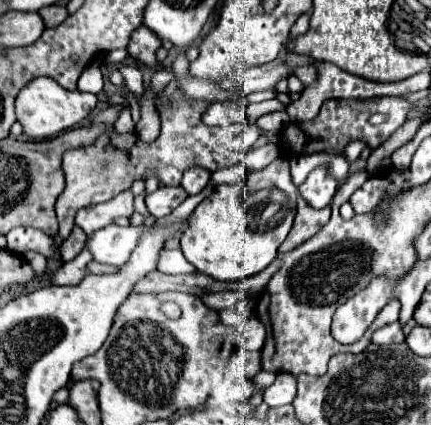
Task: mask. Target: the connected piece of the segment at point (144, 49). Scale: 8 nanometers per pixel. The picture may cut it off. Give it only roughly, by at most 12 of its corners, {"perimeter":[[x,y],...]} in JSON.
{"perimeter":[[146,26],[132,32],[128,54],[158,66],[160,38]]}

